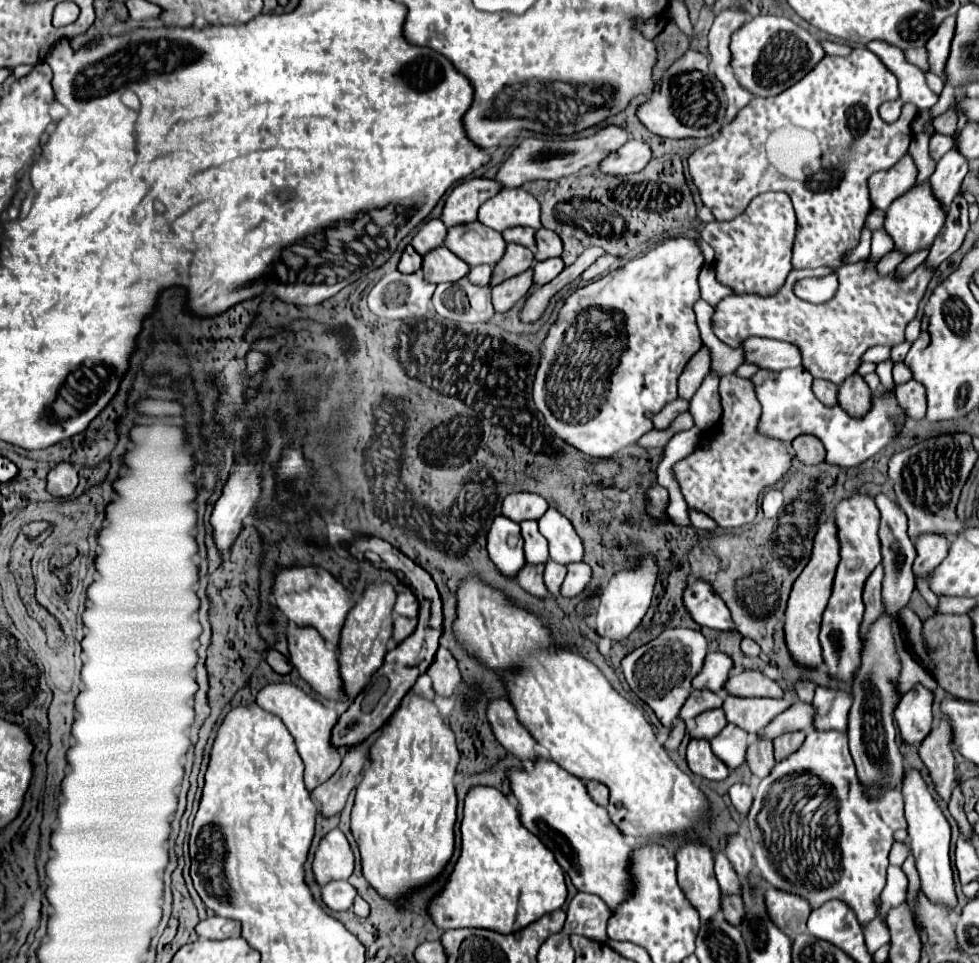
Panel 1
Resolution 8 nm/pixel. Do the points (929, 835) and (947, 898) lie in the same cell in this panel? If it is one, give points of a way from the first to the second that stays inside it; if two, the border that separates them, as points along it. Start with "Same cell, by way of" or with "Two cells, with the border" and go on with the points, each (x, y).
Same cell, by way of (947, 896)

